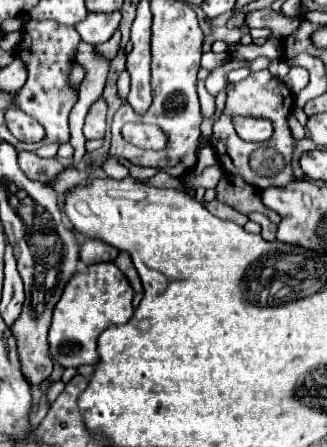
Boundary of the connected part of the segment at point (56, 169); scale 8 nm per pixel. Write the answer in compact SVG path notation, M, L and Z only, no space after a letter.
M19 152L19 166L27 178L51 186L65 166L55 158L39 158L33 152Z

